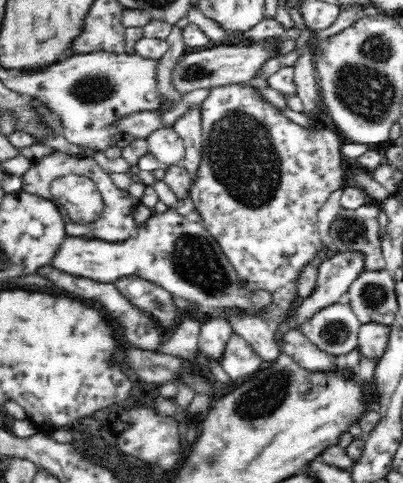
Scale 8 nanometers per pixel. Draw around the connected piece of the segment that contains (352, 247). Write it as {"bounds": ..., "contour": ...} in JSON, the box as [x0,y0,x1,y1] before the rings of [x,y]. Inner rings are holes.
{"bounds":[330,203,386,271],"contour":[[[375,203],[360,205],[355,209],[341,208],[330,227],[330,236],[339,252],[359,252],[363,256],[361,271],[386,269],[379,240],[379,217],[381,206]]]}

